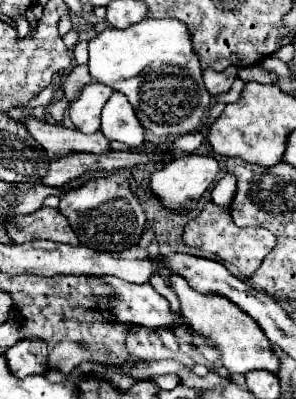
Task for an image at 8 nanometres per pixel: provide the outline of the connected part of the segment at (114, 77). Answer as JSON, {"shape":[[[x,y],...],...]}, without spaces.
{"shape":[[[145,18],[127,30],[103,30],[89,42],[89,72],[95,82],[125,94],[141,124],[159,138],[197,130],[211,104],[189,32],[179,20]]]}

